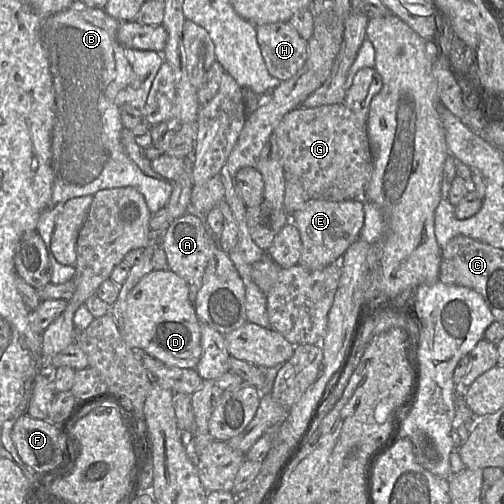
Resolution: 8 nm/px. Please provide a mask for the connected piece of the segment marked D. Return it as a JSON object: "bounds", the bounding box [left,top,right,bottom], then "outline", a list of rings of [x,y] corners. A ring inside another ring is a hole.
{"bounds":[121,269,202,368],"outline":[[[154,269],[146,274],[128,294],[121,335],[131,349],[146,353],[165,365],[195,368],[202,354],[201,322],[189,299],[185,281],[170,269]]]}

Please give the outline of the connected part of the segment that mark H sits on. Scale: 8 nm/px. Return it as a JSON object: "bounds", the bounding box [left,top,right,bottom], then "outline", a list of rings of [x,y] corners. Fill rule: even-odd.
{"bounds":[256,22,308,82],"outline":[[[288,22],[256,26],[257,42],[271,76],[283,82],[293,77],[308,57],[308,42]]]}

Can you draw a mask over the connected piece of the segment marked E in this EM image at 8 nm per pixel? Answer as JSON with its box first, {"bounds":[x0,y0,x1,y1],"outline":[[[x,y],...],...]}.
{"bounds":[290,198,364,271],"outline":[[[310,198],[290,220],[297,227],[302,241],[299,264],[309,271],[323,269],[344,255],[346,249],[359,238],[364,222],[362,200],[340,202]]]}

